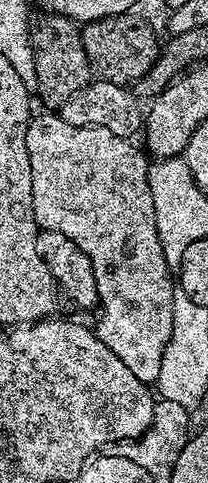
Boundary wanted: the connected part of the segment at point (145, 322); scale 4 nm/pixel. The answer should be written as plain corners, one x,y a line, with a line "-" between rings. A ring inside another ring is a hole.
34,115
30,119
25,139
31,164
34,221
46,232
58,232
63,238
71,238
89,260
101,308
101,321
95,327
97,339
136,383
156,385
165,347
175,330
175,280
169,277
171,268
165,262
163,246
159,242
146,165
141,165
128,139
116,136
106,128
76,128
63,122
60,115
45,115
49,116

